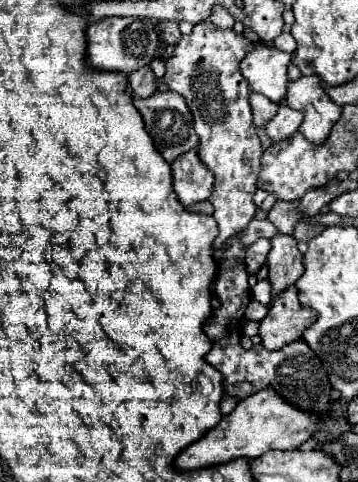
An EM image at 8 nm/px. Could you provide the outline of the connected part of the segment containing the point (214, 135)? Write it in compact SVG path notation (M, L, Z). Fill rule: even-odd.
M202 21L194 25L190 35L182 35L174 53L166 59L164 81L172 91L186 99L186 105L194 115L194 129L200 137L198 157L214 175L214 187L208 201L212 201L214 219L220 231L216 237L216 251L226 249L226 241L244 231L256 211L252 195L262 167L262 147L252 123L248 103L250 87L238 67L254 47L256 43L242 33L234 33L234 29L216 29L214 23Z

